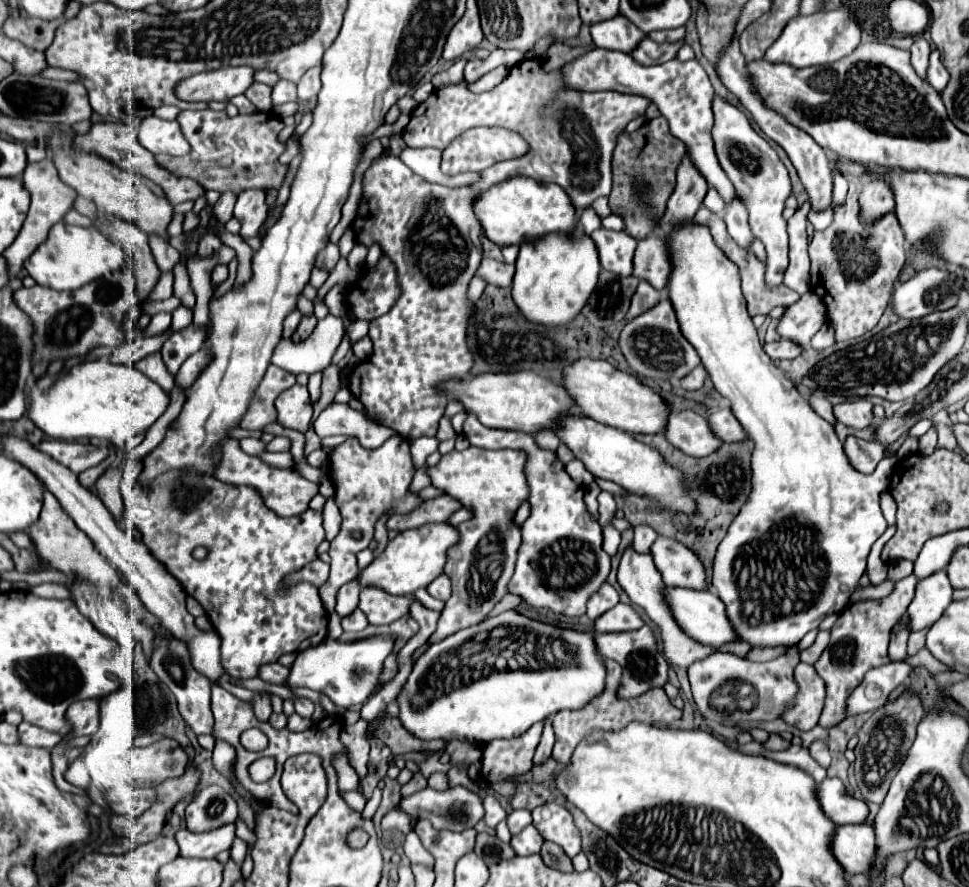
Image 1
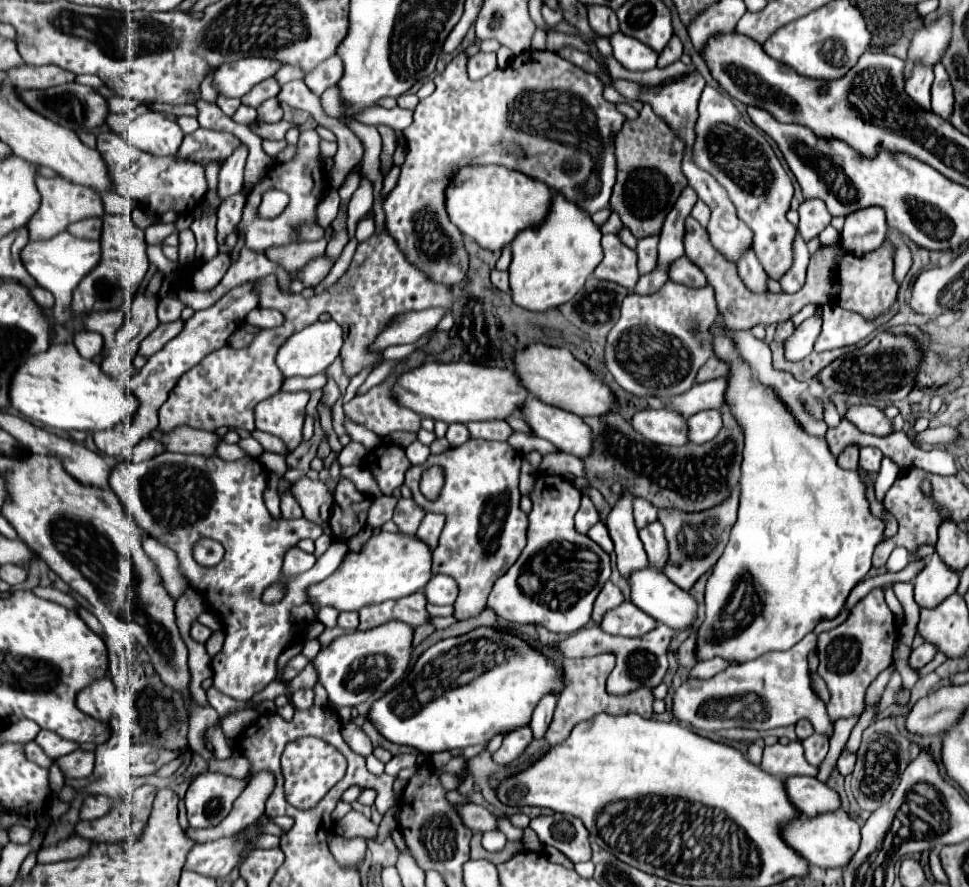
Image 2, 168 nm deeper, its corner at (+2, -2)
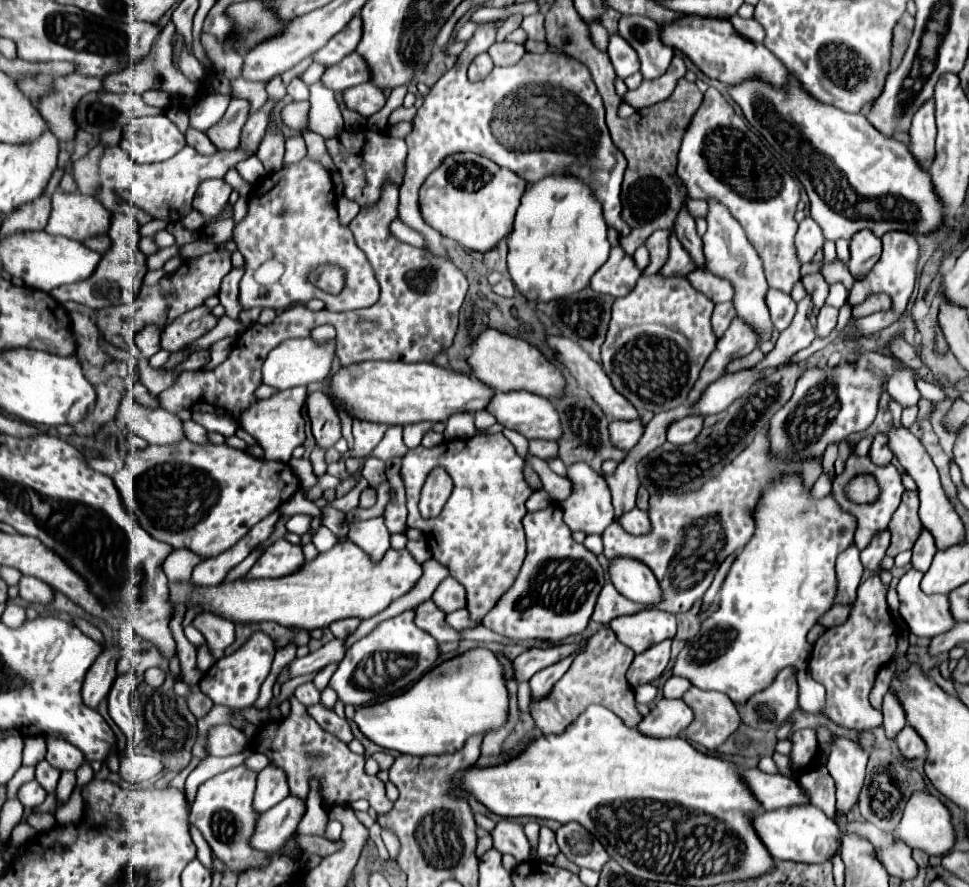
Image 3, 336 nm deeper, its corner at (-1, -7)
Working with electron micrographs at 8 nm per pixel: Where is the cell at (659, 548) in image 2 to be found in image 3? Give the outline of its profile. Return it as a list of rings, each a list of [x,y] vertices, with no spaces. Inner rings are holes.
[[[630,510],[618,518],[618,524],[630,534],[646,534],[650,530],[650,520],[644,510]]]

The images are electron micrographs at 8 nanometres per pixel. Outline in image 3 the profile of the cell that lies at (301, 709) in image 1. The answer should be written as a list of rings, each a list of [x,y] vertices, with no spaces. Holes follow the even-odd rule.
[[[306,682],[306,684],[300,684],[294,692],[294,696],[298,698],[298,702],[302,702],[304,706],[312,706],[316,702],[320,702],[320,692],[316,690],[314,682]]]

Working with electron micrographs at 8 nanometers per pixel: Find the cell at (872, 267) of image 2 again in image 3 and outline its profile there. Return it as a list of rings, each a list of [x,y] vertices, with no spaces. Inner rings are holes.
[[[874,294],[866,302],[854,306],[852,316],[854,318],[864,318],[868,314],[874,314],[874,312],[880,312],[880,310],[890,310],[890,308],[892,308],[892,298],[888,294]]]

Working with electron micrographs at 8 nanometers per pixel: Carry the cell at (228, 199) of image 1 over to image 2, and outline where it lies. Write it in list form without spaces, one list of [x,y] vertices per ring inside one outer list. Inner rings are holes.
[[[241,145],[219,169],[219,189],[217,195],[221,201],[239,193],[243,189],[243,167],[247,159],[247,147]]]

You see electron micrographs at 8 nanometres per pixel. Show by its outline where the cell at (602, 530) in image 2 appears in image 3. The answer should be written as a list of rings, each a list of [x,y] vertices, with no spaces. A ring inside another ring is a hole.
[[[594,534],[594,536],[586,536],[586,540],[582,542],[586,550],[590,550],[592,554],[602,554],[602,536]]]

